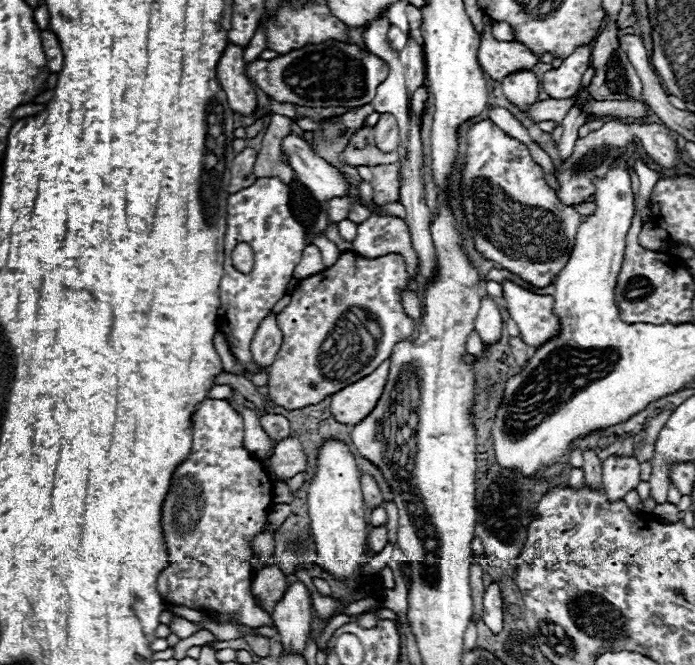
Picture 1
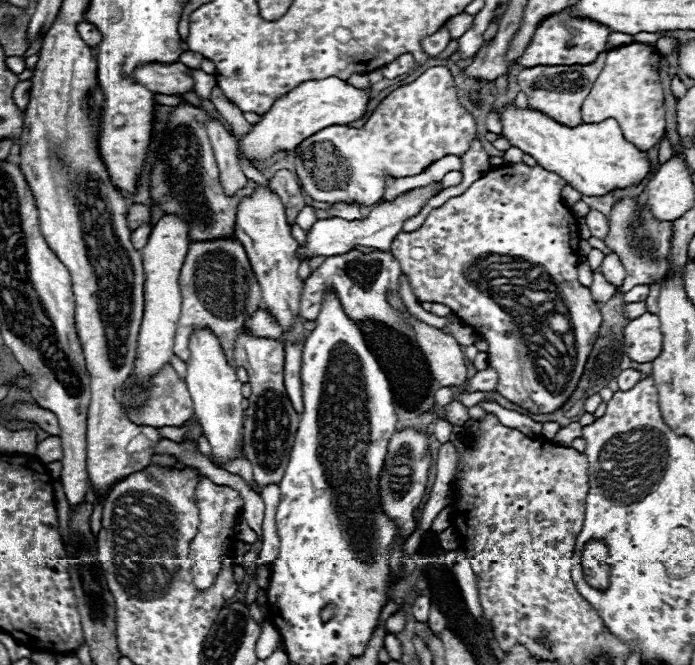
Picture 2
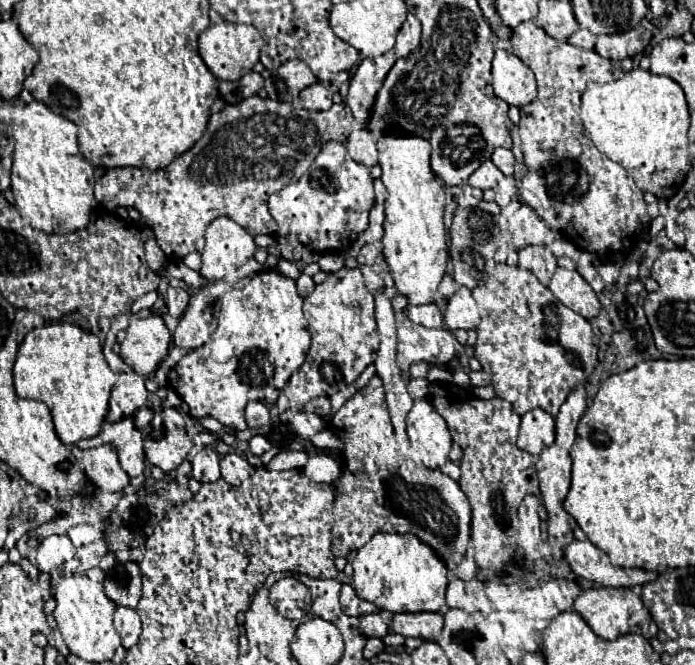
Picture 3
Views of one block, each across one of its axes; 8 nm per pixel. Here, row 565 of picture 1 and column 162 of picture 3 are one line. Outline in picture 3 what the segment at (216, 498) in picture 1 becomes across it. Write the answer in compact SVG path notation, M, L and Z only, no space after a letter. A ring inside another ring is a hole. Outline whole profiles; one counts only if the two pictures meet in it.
M250 96L226 112L216 112L202 138L174 162L160 170L112 168L96 178L94 194L102 208L110 204L136 208L152 230L160 250L174 260L202 250L204 230L216 216L238 220L250 236L276 234L266 198L290 180L304 176L326 140L344 140L354 118L344 104L324 112L294 108L286 102Z

